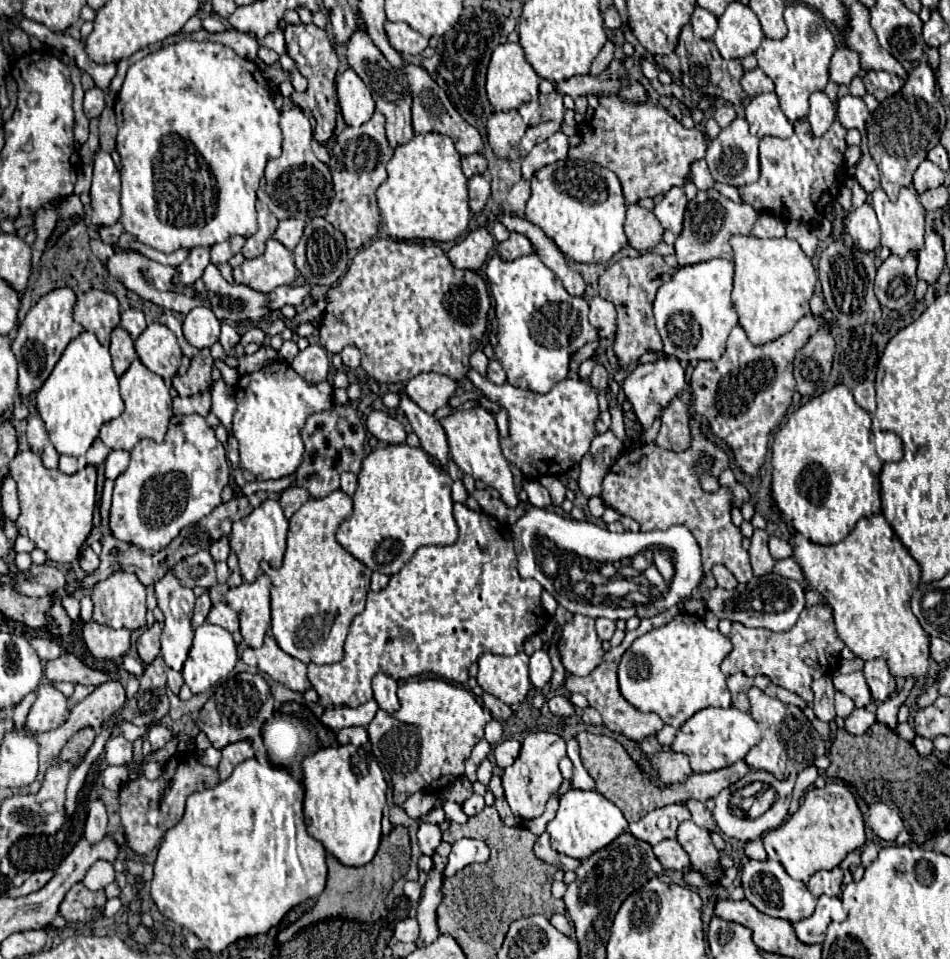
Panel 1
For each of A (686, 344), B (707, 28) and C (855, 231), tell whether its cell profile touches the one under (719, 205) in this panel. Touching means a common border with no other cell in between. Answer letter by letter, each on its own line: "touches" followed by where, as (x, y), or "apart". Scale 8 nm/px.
A: touches (706, 261)
B: apart
C: apart

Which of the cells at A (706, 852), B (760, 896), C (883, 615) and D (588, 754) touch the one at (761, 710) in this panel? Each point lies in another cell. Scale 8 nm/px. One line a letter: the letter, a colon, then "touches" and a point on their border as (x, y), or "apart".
A: apart
B: apart
C: apart
D: touches (747, 765)

